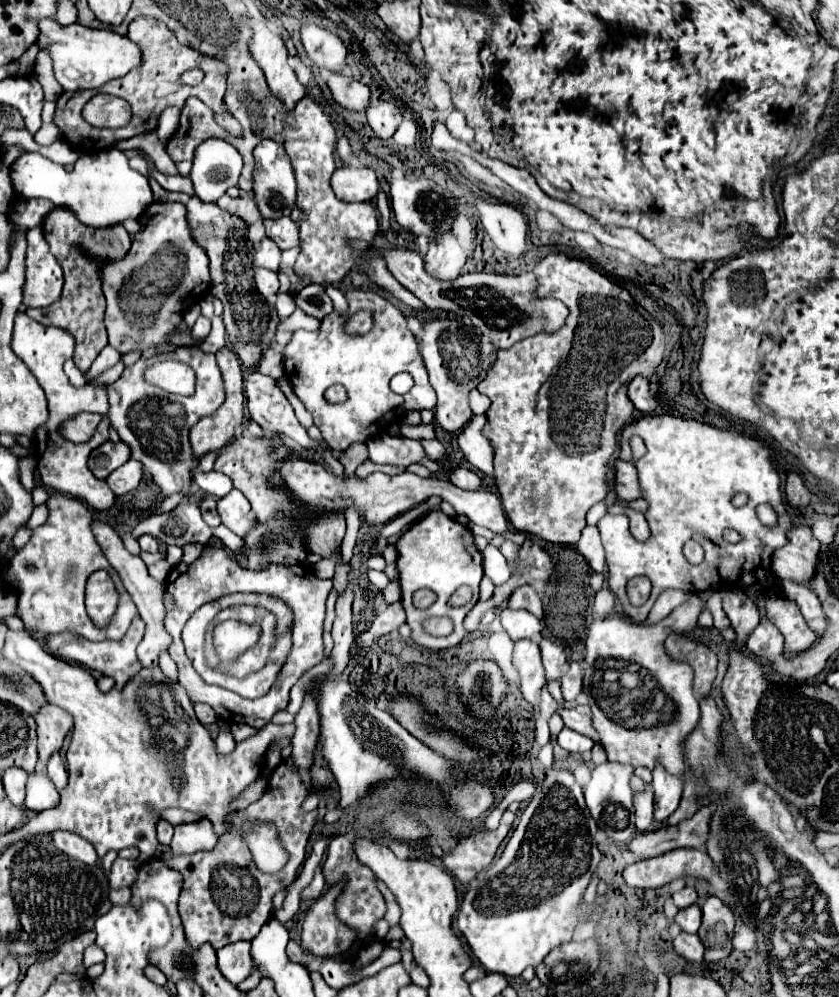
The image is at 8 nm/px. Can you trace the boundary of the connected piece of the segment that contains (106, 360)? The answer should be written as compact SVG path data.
M107 345L101 353L99 353L99 357L95 359L95 363L91 365L91 371L85 375L85 379L87 381L91 381L93 377L97 377L99 373L103 373L105 369L109 369L109 367L113 367L117 361L119 361L119 351L117 349L113 349L111 345Z

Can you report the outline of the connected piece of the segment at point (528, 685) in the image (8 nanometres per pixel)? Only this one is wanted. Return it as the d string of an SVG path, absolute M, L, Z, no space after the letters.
M521 639L515 643L513 651L513 667L521 677L521 693L533 705L535 715L539 715L539 697L541 689L547 685L539 645L529 639Z

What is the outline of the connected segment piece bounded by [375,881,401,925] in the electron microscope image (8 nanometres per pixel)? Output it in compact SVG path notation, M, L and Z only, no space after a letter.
M375 881L375 885L377 885L377 889L381 891L381 895L385 897L385 903L387 903L387 913L385 913L383 919L385 919L389 925L397 925L397 923L399 923L399 917L401 917L399 905L395 903L395 899L393 899L393 895L387 891L387 887L381 885L381 881Z

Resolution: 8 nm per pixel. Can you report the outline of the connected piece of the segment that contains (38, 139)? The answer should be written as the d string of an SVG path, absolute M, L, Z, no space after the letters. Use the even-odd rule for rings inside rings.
M41 125L41 129L35 133L35 143L39 143L39 145L51 145L51 143L55 143L55 141L59 141L61 139L61 131L59 131L59 127L57 125Z

